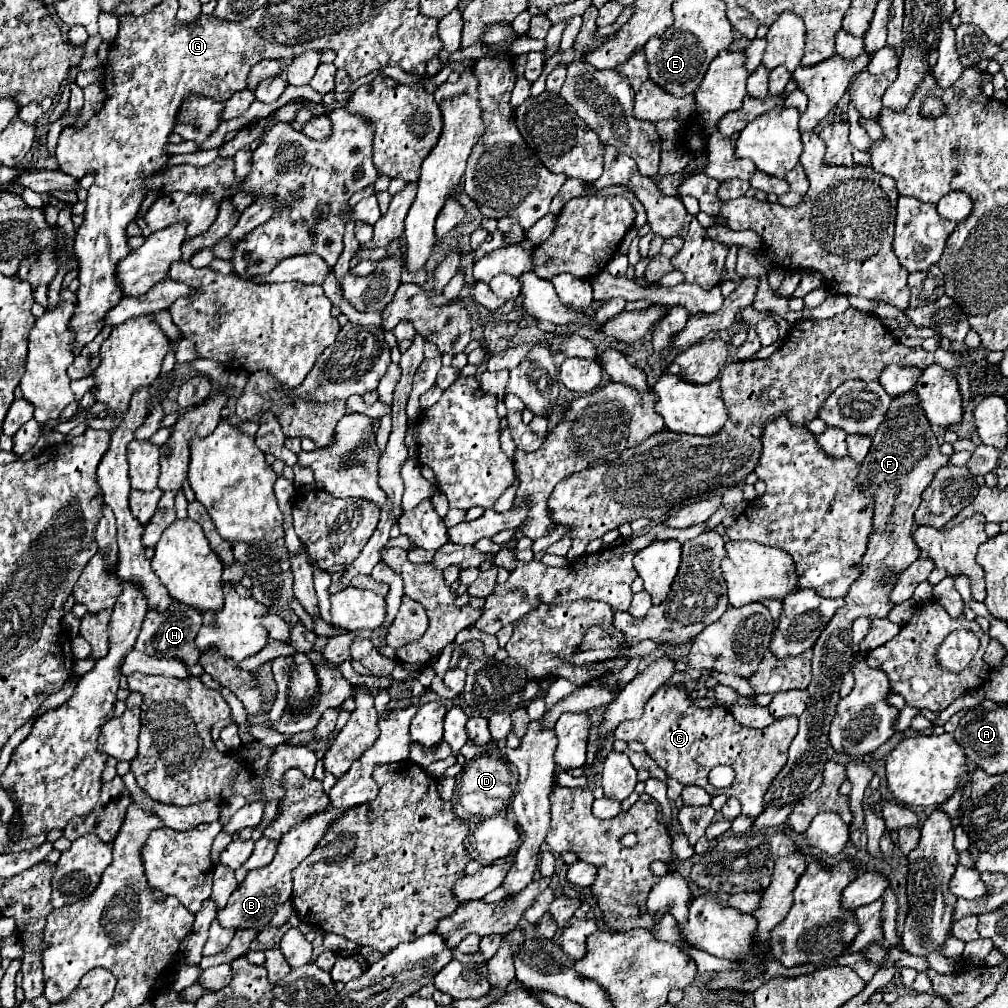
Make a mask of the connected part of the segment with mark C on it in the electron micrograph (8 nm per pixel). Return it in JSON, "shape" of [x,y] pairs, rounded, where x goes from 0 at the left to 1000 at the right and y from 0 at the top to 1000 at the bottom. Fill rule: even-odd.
{"shape":[[[656,681],[640,698],[640,706],[634,714],[626,714],[626,716],[616,716],[610,724],[610,732],[614,734],[620,734],[620,736],[636,736],[640,738],[640,744],[642,748],[652,756],[654,762],[658,762],[662,766],[662,770],[674,774],[676,778],[689,778],[689,780],[695,780],[699,782],[703,788],[707,788],[707,780],[701,776],[701,768],[705,762],[713,760],[713,758],[723,758],[727,764],[729,764],[729,776],[723,780],[723,782],[717,782],[717,784],[711,784],[715,788],[721,788],[723,792],[729,790],[735,794],[735,800],[737,800],[737,808],[741,810],[751,810],[757,806],[757,790],[763,782],[763,778],[767,776],[767,772],[775,766],[775,762],[779,760],[781,756],[781,744],[783,744],[783,738],[785,734],[789,732],[791,728],[791,716],[792,712],[789,710],[783,710],[783,712],[773,712],[769,714],[765,720],[753,724],[753,722],[741,722],[741,720],[735,720],[729,716],[729,712],[721,706],[721,702],[713,702],[713,700],[707,700],[707,702],[693,702],[689,700],[680,687],[672,685],[672,683],[662,683],[662,681]]]}

